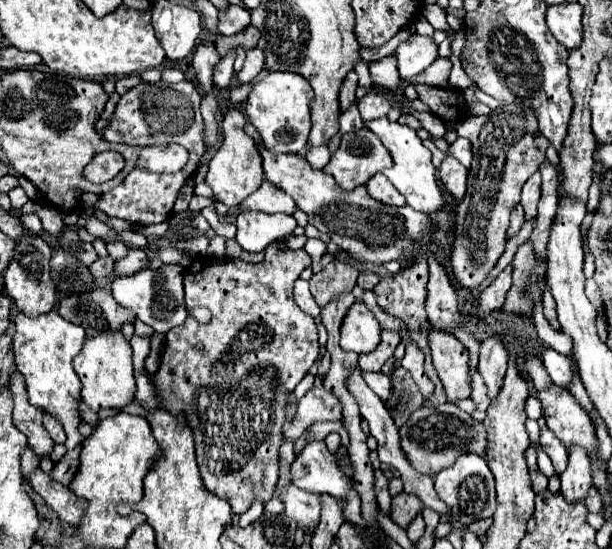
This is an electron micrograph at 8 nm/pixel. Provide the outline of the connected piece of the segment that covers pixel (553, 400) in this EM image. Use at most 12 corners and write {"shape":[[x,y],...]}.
{"shape":[[568,389],[538,391],[548,429],[594,457],[596,437]]}

